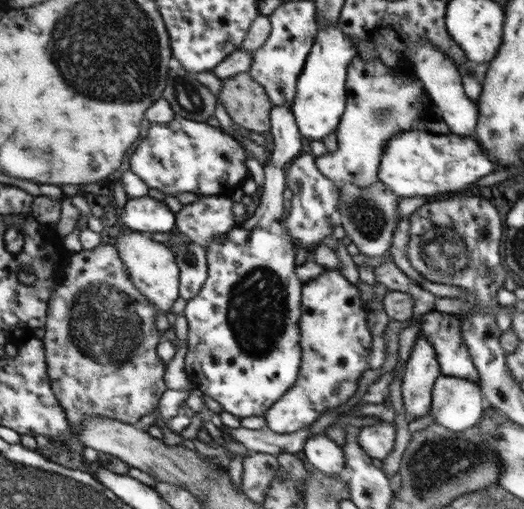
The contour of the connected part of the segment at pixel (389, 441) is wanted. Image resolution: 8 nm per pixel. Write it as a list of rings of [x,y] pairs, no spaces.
[[[377,422],[373,426],[360,428],[357,435],[359,447],[371,459],[382,461],[395,447],[396,426],[387,422]]]

